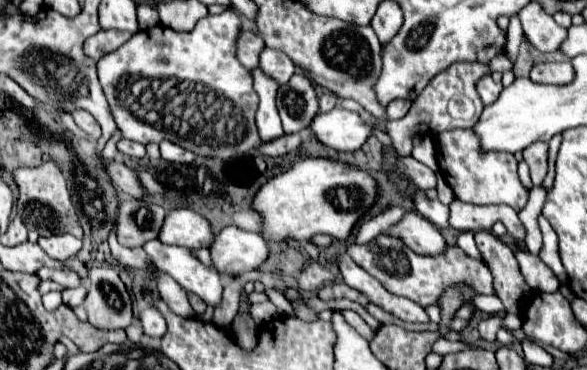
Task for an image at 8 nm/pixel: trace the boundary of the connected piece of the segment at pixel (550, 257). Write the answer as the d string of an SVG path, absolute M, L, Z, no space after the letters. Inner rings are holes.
M543 215L539 216L538 224L543 234L543 247L539 258L553 270L558 280L565 284L568 282L568 276L559 256L558 236Z

